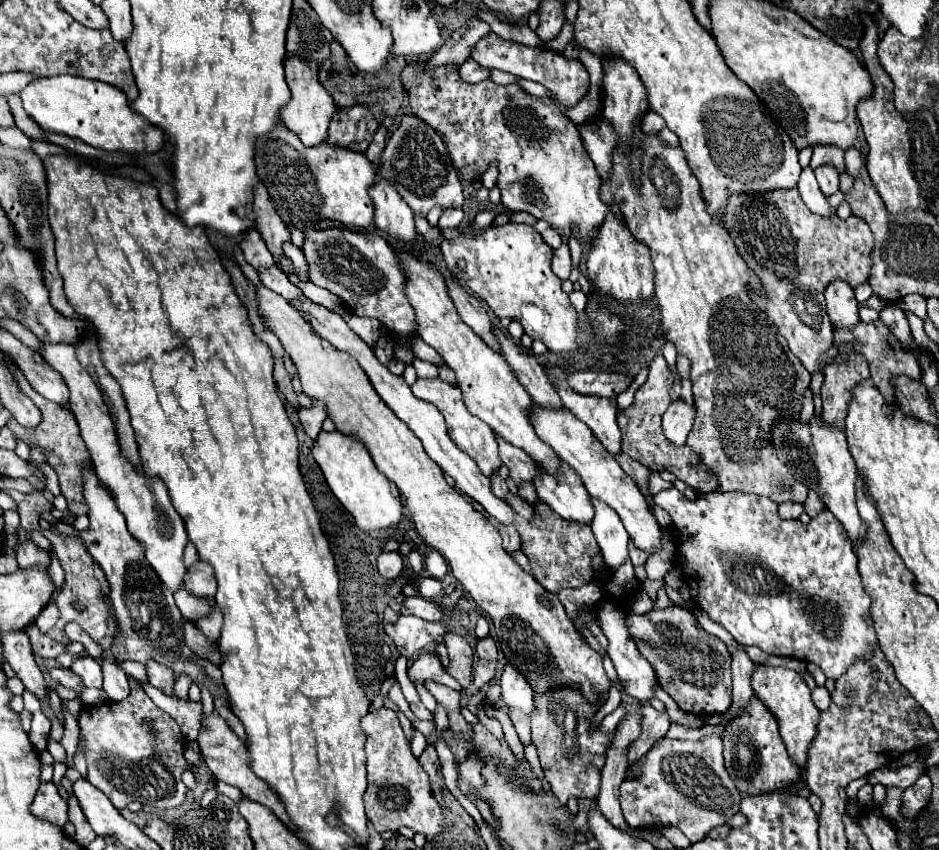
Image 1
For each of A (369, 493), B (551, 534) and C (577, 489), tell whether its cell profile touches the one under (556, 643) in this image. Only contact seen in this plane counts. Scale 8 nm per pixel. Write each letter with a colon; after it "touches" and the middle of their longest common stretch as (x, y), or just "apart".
A: touches (375, 464)
B: touches (541, 585)
C: apart

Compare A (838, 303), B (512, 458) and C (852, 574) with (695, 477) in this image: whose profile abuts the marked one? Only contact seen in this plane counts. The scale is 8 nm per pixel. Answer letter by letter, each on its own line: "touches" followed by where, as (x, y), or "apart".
A: apart
B: apart
C: touches (707, 492)

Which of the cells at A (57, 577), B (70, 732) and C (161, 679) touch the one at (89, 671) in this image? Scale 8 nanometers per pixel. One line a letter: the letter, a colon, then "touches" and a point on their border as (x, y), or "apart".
A: apart
B: apart
C: apart

